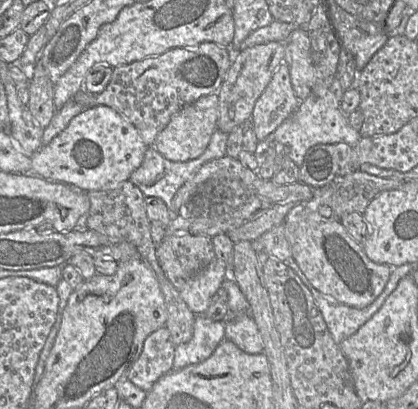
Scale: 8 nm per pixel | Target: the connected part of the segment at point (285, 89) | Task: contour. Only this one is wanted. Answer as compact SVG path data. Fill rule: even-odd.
M282 62L257 99L250 122L258 141L263 141L273 133L298 108L296 97L286 62Z

